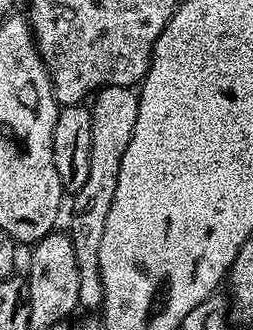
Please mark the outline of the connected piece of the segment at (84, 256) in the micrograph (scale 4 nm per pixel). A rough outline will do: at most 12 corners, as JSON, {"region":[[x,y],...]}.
{"region":[[102,88],[90,111],[90,172],[67,234],[78,306],[100,310],[100,242],[138,116],[138,94]]}

